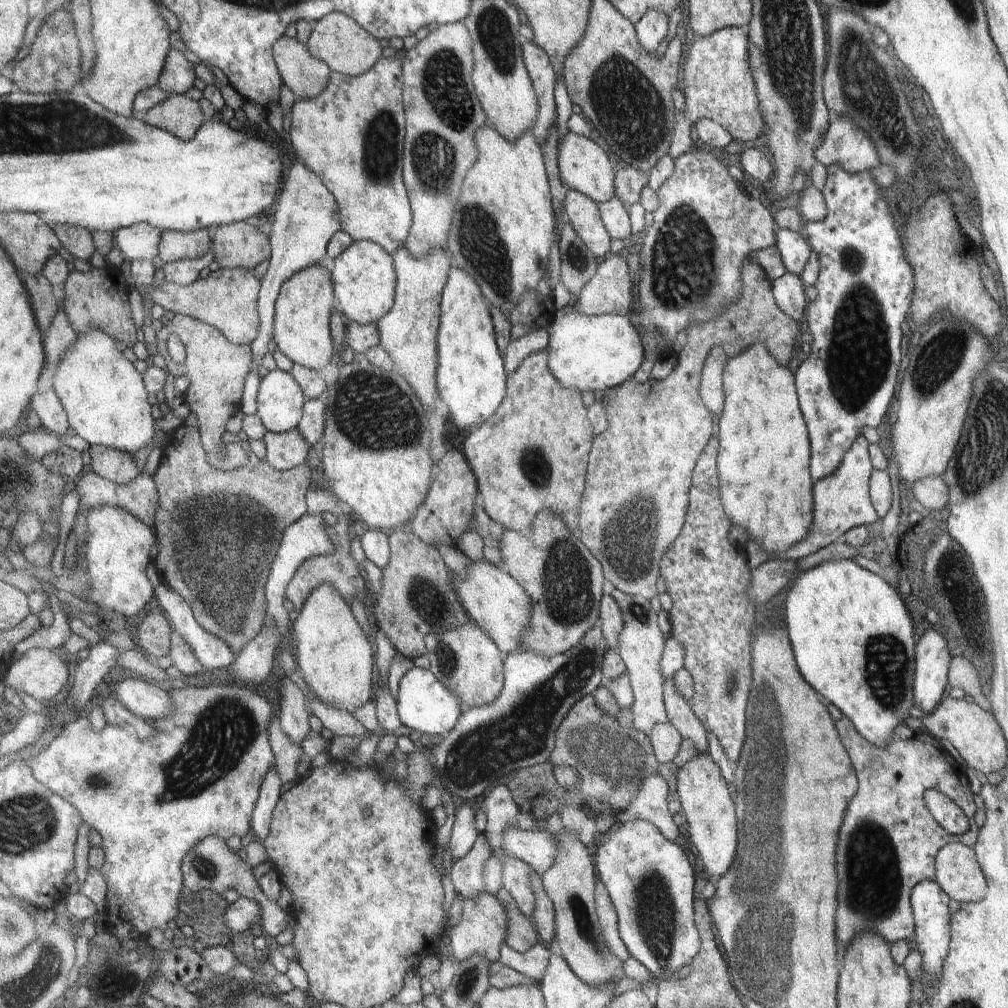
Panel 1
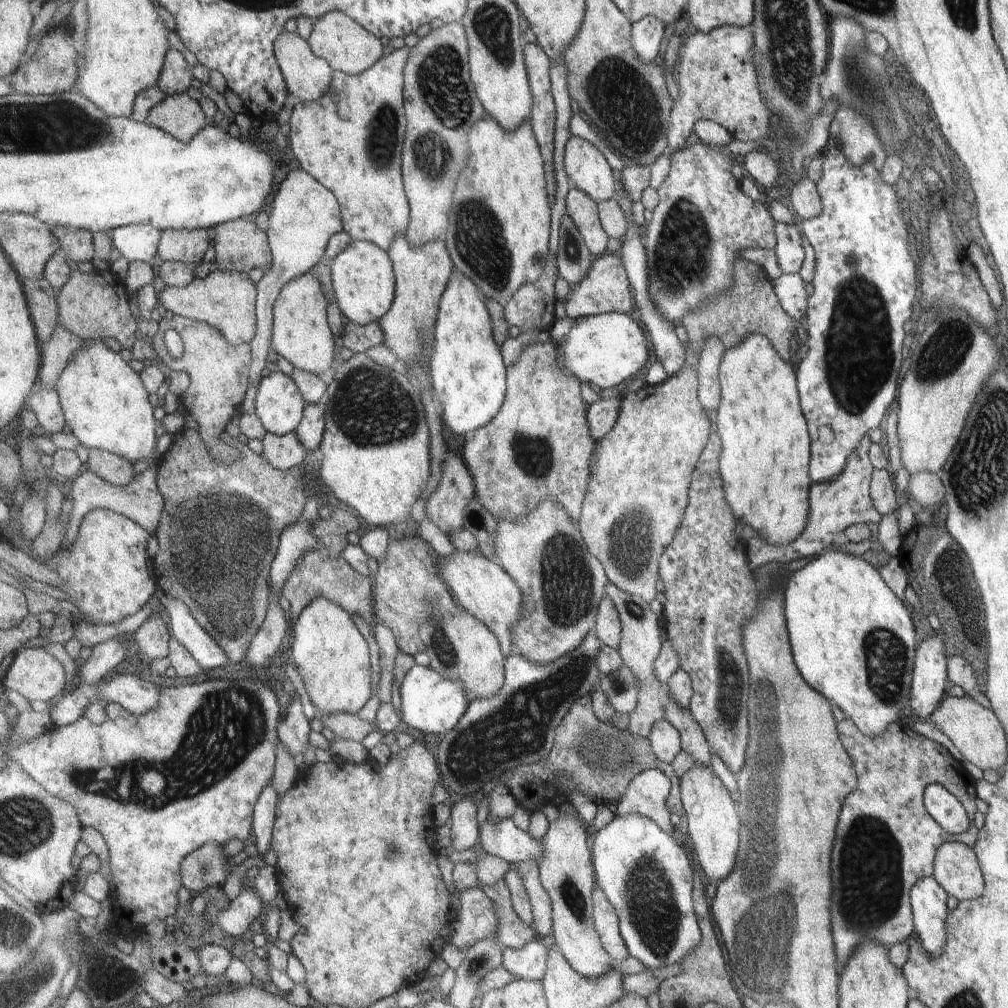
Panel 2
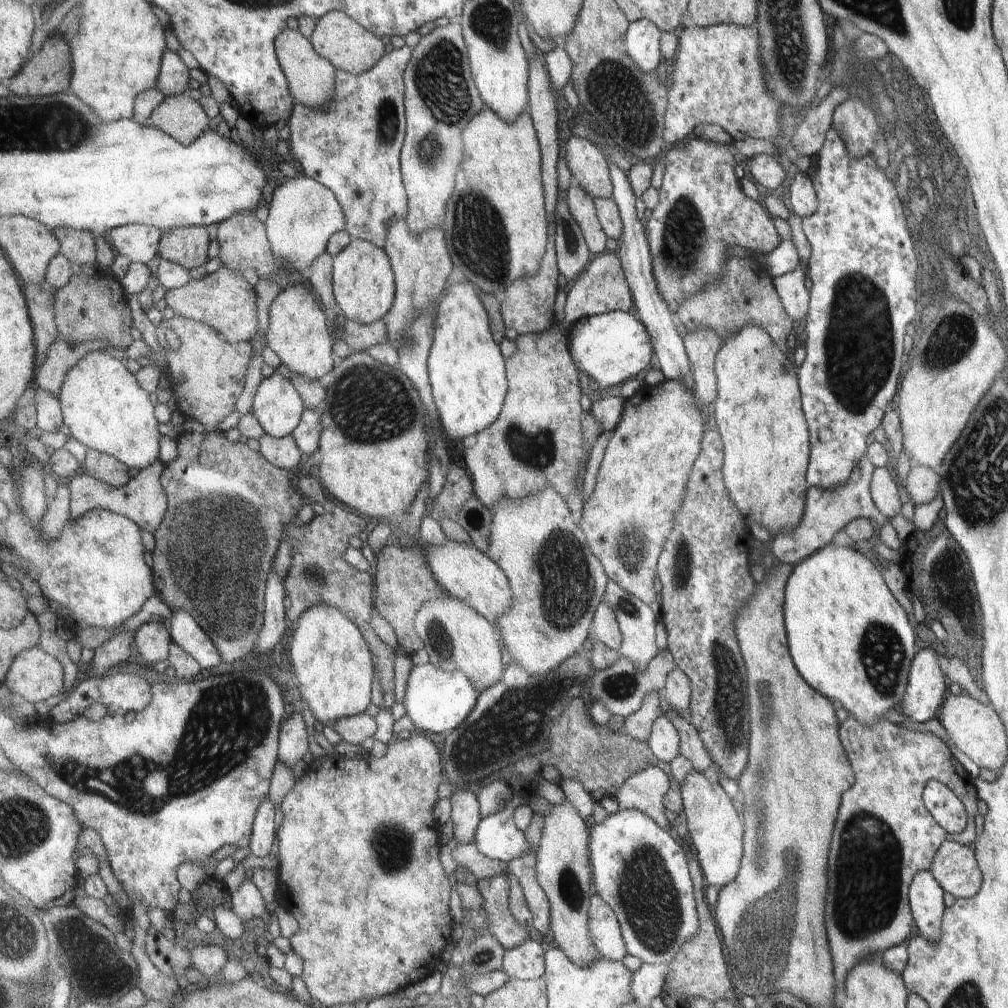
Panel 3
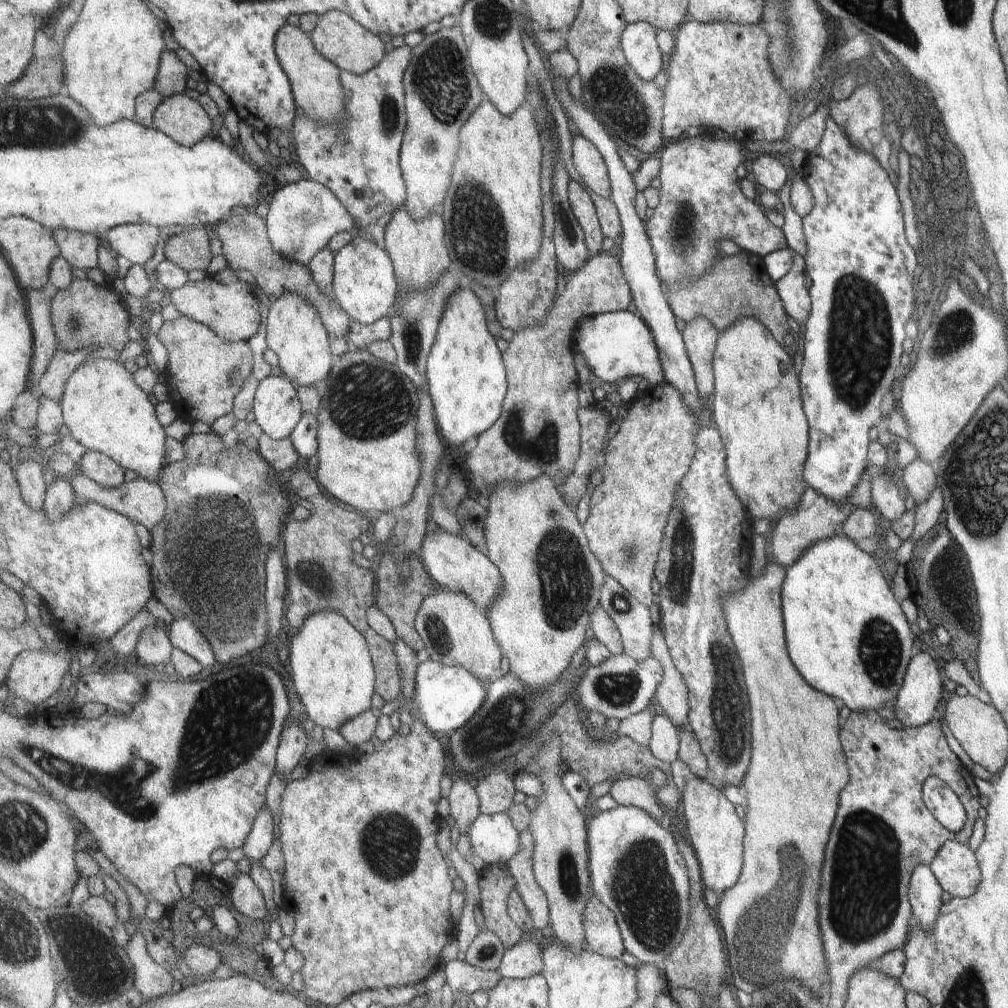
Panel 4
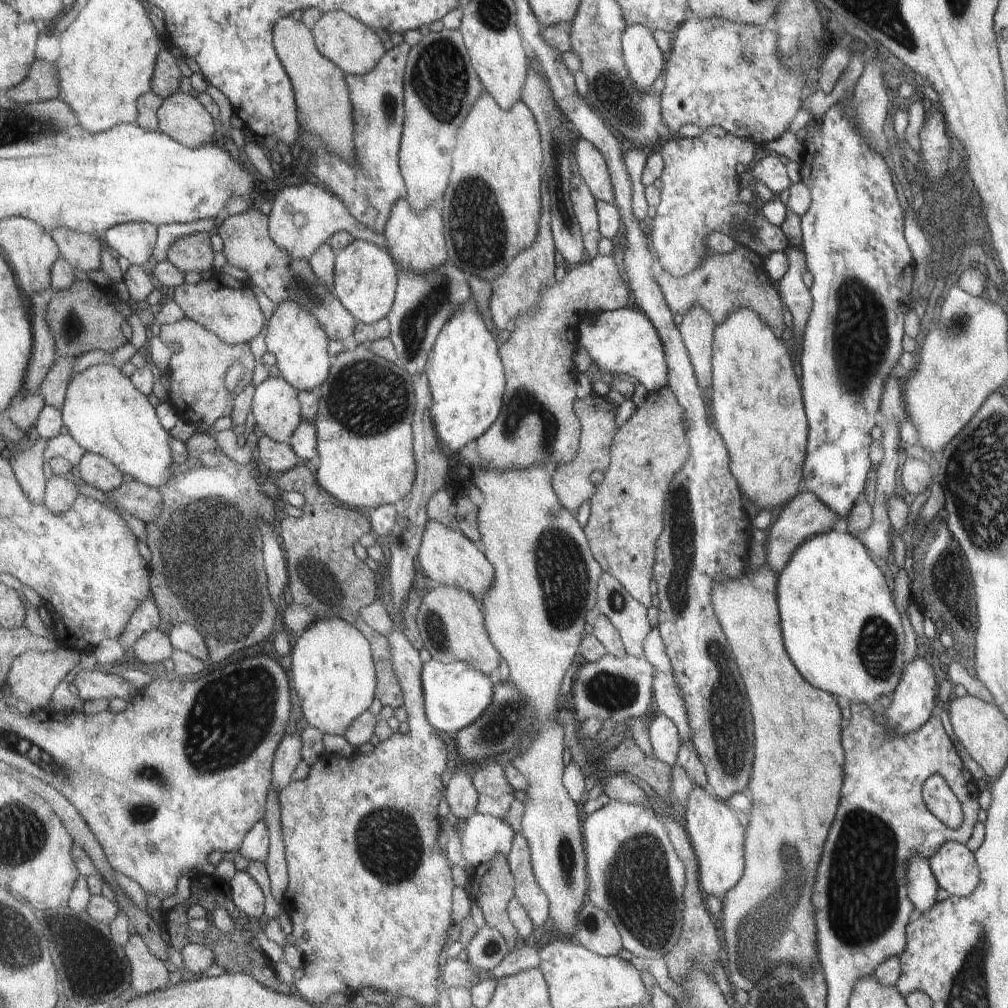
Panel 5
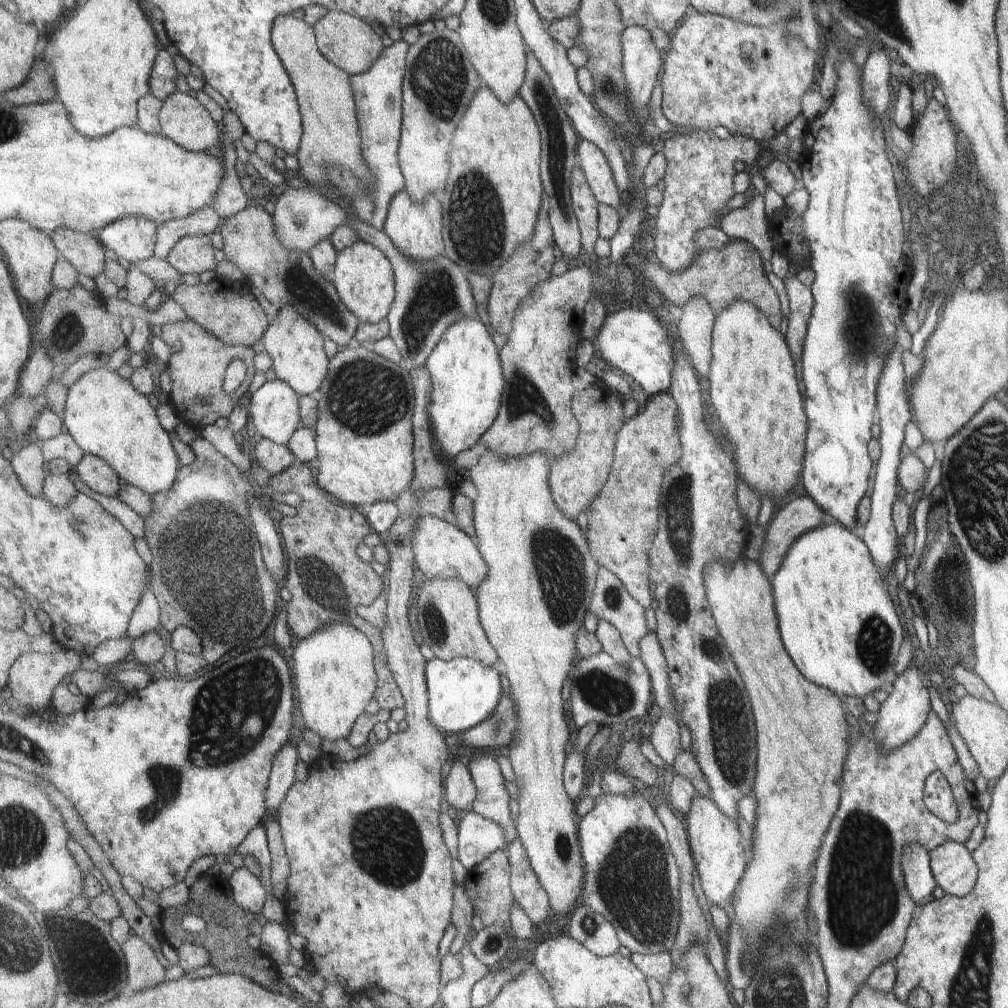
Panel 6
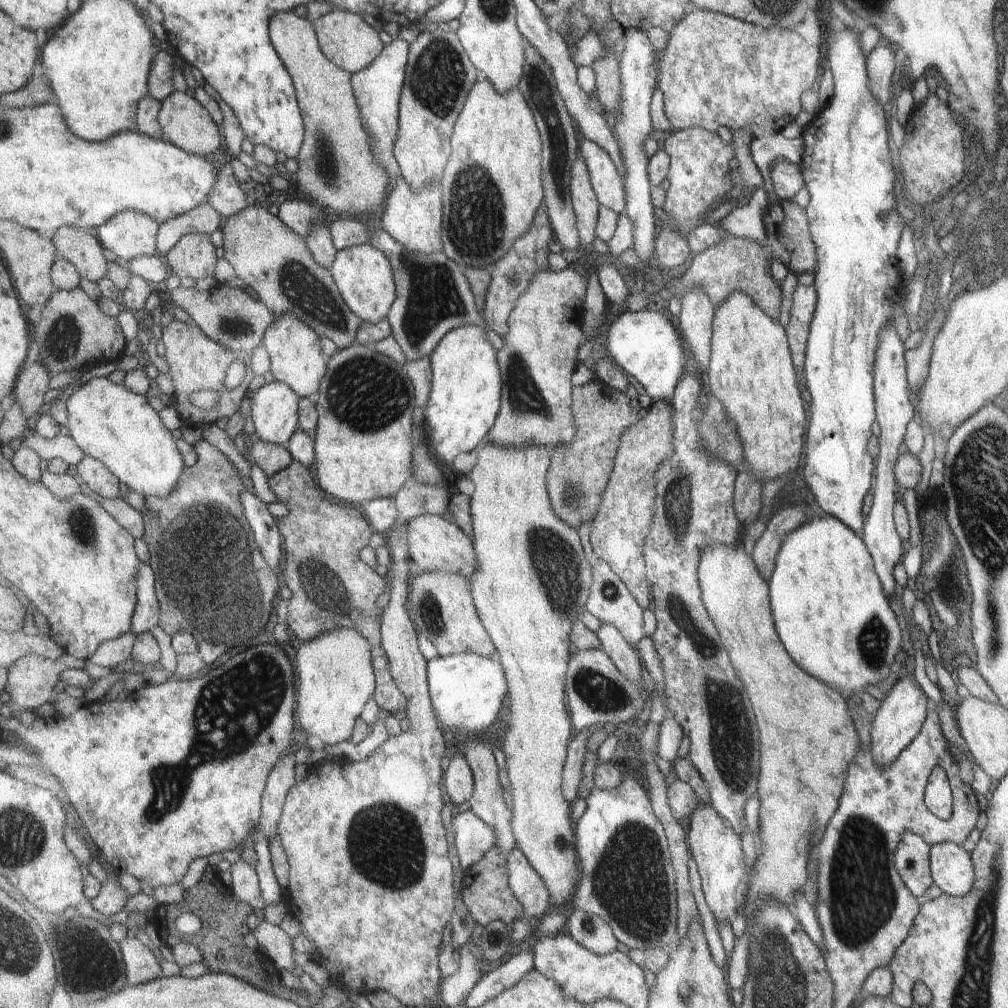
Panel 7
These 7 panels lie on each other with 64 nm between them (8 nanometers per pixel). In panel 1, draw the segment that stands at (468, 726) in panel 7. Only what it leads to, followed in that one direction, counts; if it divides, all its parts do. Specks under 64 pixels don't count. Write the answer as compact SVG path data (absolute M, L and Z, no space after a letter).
M413 666L407 671L400 679L396 702L404 726L427 735L439 734L443 738L457 726L463 714L460 698L454 695L430 668Z

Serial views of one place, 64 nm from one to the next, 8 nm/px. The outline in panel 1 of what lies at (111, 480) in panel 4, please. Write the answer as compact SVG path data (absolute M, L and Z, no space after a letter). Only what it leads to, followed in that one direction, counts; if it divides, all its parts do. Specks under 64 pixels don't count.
M90 446L92 464L89 467L98 475L119 484L127 484L136 480L139 472L133 455L108 446Z

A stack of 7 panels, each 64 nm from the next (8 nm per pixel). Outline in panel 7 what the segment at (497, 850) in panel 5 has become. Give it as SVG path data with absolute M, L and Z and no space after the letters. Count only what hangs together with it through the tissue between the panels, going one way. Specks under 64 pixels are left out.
M472 810L454 812L453 830L459 850L462 869L466 872L473 864L480 862L487 850L495 847L495 830L478 818Z

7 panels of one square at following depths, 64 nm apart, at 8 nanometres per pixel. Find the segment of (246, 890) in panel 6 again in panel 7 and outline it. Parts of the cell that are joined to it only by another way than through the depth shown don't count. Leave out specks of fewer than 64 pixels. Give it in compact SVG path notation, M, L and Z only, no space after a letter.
M241 858L229 871L232 875L232 894L250 905L252 909L264 910L266 904L261 896L260 880L256 869Z

